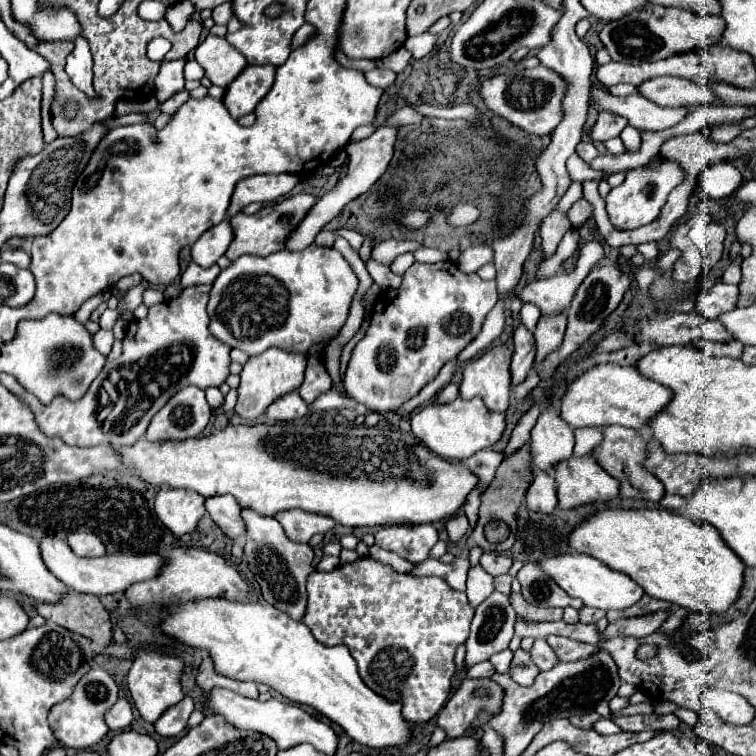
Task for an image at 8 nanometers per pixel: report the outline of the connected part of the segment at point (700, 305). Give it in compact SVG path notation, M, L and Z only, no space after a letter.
M718 282L712 290L700 292L700 296L696 298L696 310L708 320L716 320L720 314L734 310L736 300L738 300L738 286Z

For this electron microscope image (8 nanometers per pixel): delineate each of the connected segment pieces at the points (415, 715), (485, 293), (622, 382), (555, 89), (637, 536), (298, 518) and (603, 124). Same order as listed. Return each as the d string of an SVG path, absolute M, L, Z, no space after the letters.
M366 556L366 558L358 558L356 562L350 562L350 564L340 564L338 568L334 568L332 572L318 572L314 570L310 576L308 576L308 582L306 582L306 590L308 590L308 606L306 606L306 614L302 618L302 622L310 628L312 636L322 642L324 646L336 646L336 644L346 644L350 648L350 654L352 658L356 660L358 664L358 672L360 672L360 678L366 682L368 688L372 688L376 694L392 700L392 702L400 702L402 704L402 714L408 722L412 724L420 724L420 722L428 722L430 718L434 718L438 714L438 710L444 706L444 702L448 700L450 692L452 692L452 676L456 672L454 668L454 654L456 654L456 648L466 642L468 634L470 634L470 622L472 622L472 616L474 616L474 608L468 604L468 598L466 598L466 592L458 592L454 588L448 586L446 580L438 578L438 576L412 576L412 574L400 574L396 572L392 566L388 564L382 564L382 562L376 562L374 558Z
M454 262L442 264L412 264L398 288L384 290L382 298L376 300L370 326L366 336L354 346L352 358L348 362L348 386L344 386L346 394L356 402L364 404L374 412L388 412L400 408L404 402L414 398L430 380L434 380L440 368L454 360L462 348L476 338L482 328L486 314L498 302L496 282L482 280L478 274L464 274L456 268Z
M598 364L568 384L566 396L562 398L560 418L566 420L572 428L600 428L620 424L626 428L642 430L648 426L650 418L668 406L670 400L672 390L644 378L634 366Z
M532 68L532 70L522 70L522 72L506 72L506 74L498 74L494 78L488 78L482 84L480 90L486 106L506 118L508 122L512 122L514 126L518 126L520 130L534 134L534 136L548 136L556 130L556 126L560 124L560 118L564 116L562 110L562 100L564 100L564 80L560 78L560 74L556 74L550 68Z
M604 510L590 516L584 524L580 524L568 538L570 546L580 554L590 554L598 558L612 570L622 570L624 574L632 576L648 596L658 600L668 600L674 606L680 606L688 612L702 612L702 614L724 614L740 596L744 586L744 562L724 546L718 530L714 526L696 524L694 520L670 512L670 510Z
M284 510L276 514L276 520L282 524L288 538L300 544L308 544L314 534L326 534L336 524L334 518L312 514L306 510Z
M600 112L598 114L598 120L592 128L592 138L598 140L598 142L606 142L610 138L616 138L620 136L620 132L624 130L628 122L624 122L624 118L616 116L616 114L610 114L610 112Z

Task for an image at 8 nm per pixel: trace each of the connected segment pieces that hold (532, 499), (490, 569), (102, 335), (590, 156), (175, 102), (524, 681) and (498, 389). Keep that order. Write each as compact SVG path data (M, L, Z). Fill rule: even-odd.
M534 468L534 480L526 492L526 506L538 514L552 514L556 510L556 482L552 476Z
M484 552L480 558L482 568L490 574L490 576L500 576L506 574L512 566L512 558L508 554L494 554L494 552Z
M98 330L98 332L96 332L92 338L94 338L94 348L96 348L100 354L108 356L108 352L112 350L114 334L112 334L110 330Z
M580 143L576 153L588 164L599 154L593 143Z
M182 90L182 92L174 94L172 98L168 98L166 102L162 102L162 104L160 104L160 112L162 112L162 114L174 114L174 112L176 112L188 98L190 98L188 92Z
M522 648L516 650L516 652L514 652L514 658L512 658L512 664L510 664L509 675L511 679L521 686L528 687L534 682L536 672L540 672L540 670L538 670L538 666L532 662L530 652L526 652L526 650L522 650Z
M492 346L480 358L468 360L462 368L460 396L464 400L480 396L492 412L504 412L510 398L510 348Z

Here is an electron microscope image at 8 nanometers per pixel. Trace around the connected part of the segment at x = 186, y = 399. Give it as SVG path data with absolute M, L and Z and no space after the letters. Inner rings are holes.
M186 386L166 402L166 406L152 418L146 438L158 440L188 440L202 434L210 420L210 406L204 390Z

